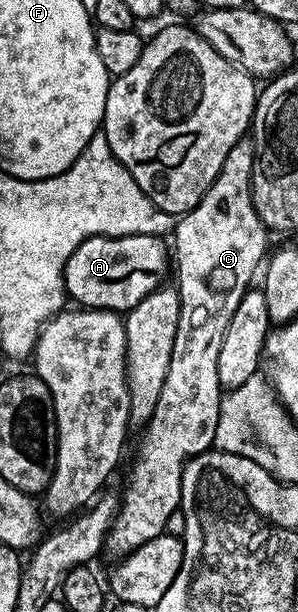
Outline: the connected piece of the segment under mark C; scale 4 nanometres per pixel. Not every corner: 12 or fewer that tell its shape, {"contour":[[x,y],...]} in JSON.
{"contour":[[252,140],[171,234],[179,331],[104,552],[181,507],[214,448],[219,351],[270,234]]}

